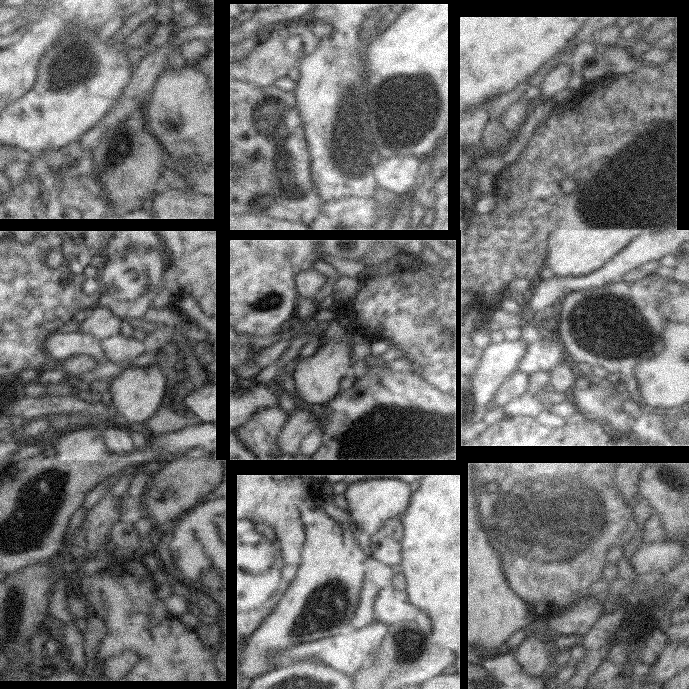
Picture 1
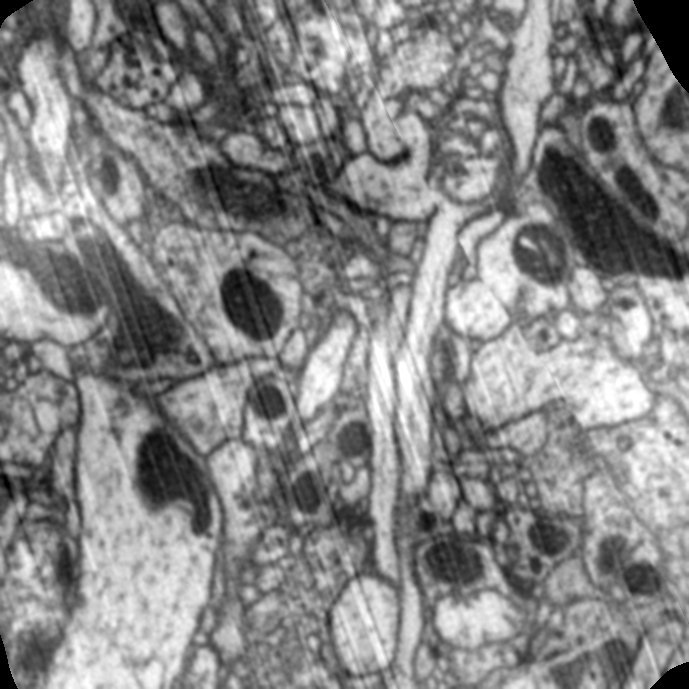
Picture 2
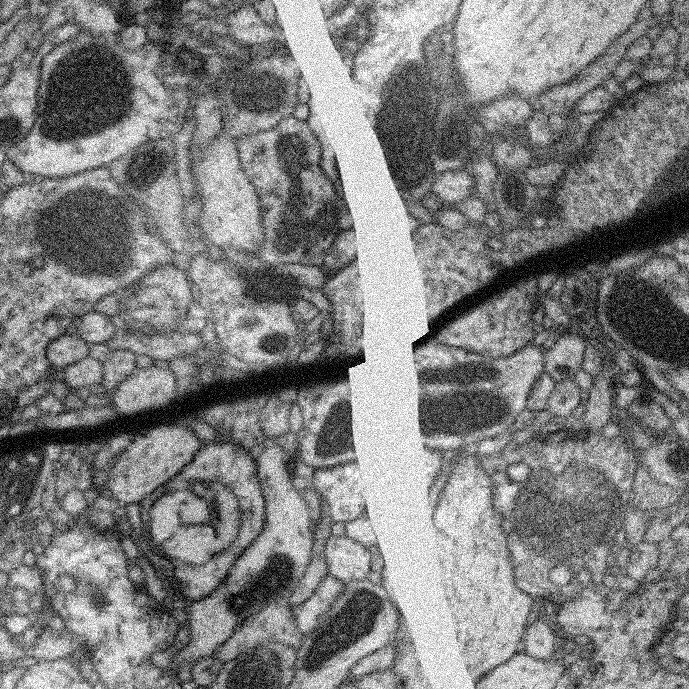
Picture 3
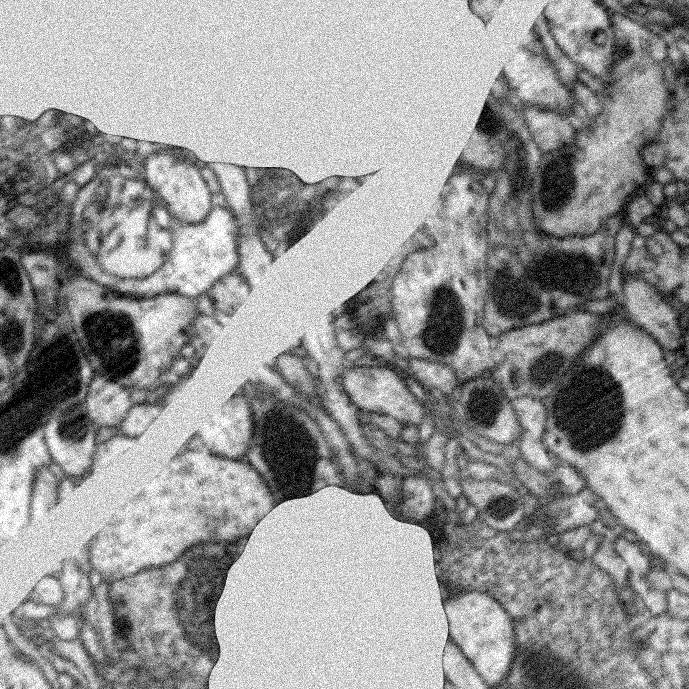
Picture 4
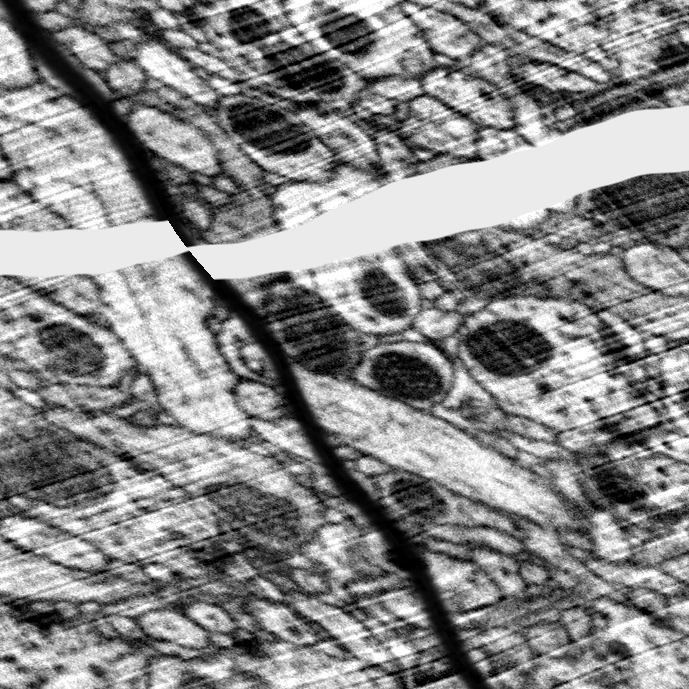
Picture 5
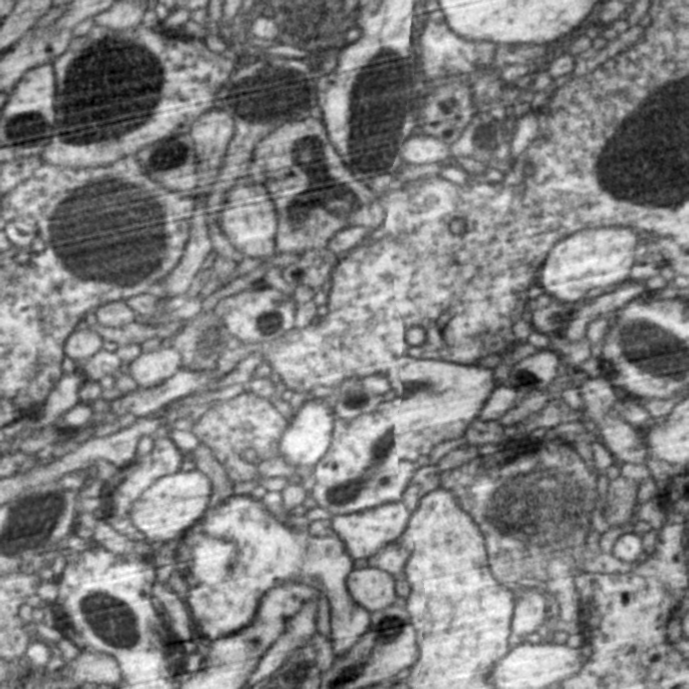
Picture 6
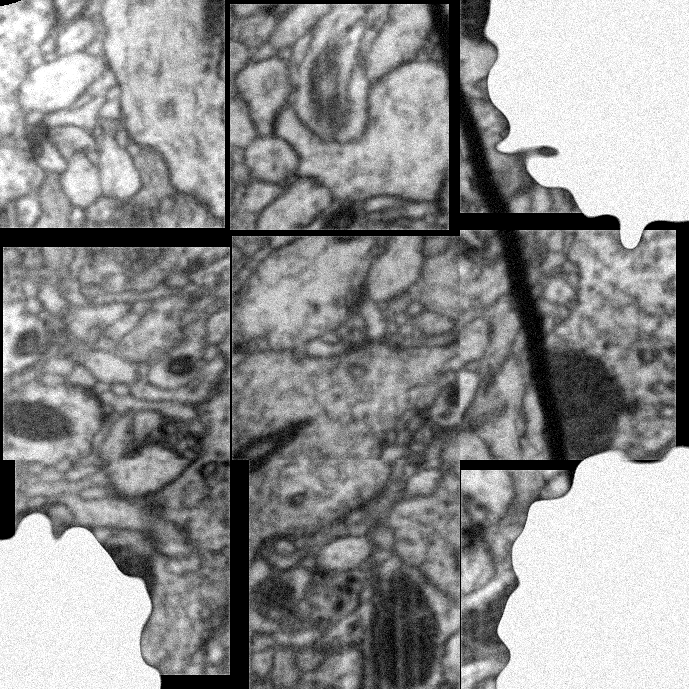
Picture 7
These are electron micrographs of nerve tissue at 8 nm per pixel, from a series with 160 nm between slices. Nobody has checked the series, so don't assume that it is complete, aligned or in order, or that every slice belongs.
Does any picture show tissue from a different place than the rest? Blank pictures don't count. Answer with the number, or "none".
5

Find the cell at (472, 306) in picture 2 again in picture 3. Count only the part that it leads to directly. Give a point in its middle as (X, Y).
(345, 492)

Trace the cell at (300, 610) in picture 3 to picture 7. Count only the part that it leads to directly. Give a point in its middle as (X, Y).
(408, 145)

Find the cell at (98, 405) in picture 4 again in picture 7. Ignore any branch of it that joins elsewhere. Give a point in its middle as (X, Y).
(267, 158)

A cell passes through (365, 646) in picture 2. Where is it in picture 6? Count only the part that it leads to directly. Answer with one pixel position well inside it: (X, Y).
(598, 258)

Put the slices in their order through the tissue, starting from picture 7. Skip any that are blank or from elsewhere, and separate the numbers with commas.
7, 6, 3, 1, 4, 2

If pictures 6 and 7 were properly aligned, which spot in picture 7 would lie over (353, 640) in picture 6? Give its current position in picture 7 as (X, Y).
(277, 99)

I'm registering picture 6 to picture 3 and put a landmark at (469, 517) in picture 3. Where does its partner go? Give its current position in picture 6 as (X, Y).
(446, 519)

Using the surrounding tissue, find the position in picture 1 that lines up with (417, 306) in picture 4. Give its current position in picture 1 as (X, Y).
(248, 304)

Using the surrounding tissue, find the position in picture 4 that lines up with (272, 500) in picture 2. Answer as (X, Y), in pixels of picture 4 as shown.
(516, 495)

